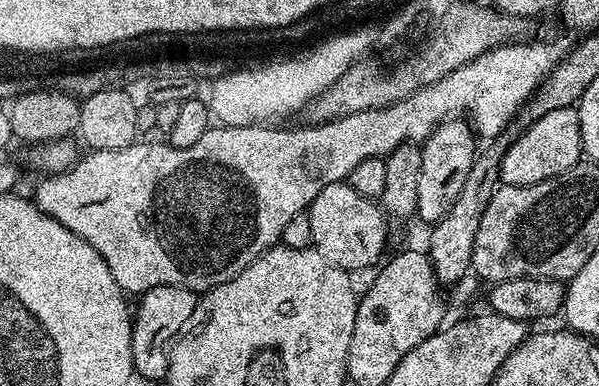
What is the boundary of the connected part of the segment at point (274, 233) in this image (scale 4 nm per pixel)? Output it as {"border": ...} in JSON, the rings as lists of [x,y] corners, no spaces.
{"border":[[[520,39],[506,45],[493,47],[481,55],[477,55],[477,59],[449,71],[447,75],[433,83],[422,85],[415,93],[411,93],[405,99],[401,99],[392,105],[386,105],[380,109],[357,111],[344,117],[337,117],[334,121],[307,123],[304,129],[271,129],[275,127],[267,123],[219,125],[207,129],[205,135],[201,135],[201,139],[197,139],[197,143],[193,143],[193,147],[173,147],[169,143],[158,145],[155,141],[149,141],[153,139],[143,139],[129,147],[121,147],[113,151],[96,149],[88,152],[86,154],[88,157],[80,156],[75,164],[70,169],[65,170],[64,173],[44,176],[42,178],[43,182],[35,189],[33,200],[42,213],[57,219],[57,223],[69,227],[69,231],[73,231],[73,235],[85,239],[89,243],[89,247],[93,247],[97,251],[97,255],[101,255],[101,259],[105,259],[109,271],[113,271],[113,279],[117,279],[117,283],[122,287],[124,294],[132,295],[131,293],[135,293],[134,295],[142,295],[158,285],[180,285],[192,291],[206,291],[215,285],[233,279],[245,267],[249,267],[249,263],[253,263],[258,259],[266,249],[274,249],[276,245],[280,244],[289,219],[293,219],[293,215],[304,212],[310,207],[313,199],[317,199],[317,195],[321,191],[325,191],[325,187],[346,182],[347,176],[351,174],[353,167],[357,167],[357,163],[361,163],[361,159],[373,159],[374,157],[385,159],[397,147],[408,143],[422,143],[431,136],[431,132],[438,125],[456,119],[466,121],[480,138],[494,139],[502,135],[507,126],[514,122],[523,104],[535,96],[535,90],[538,89],[543,78],[551,73],[553,67],[559,61],[562,61],[565,56],[565,45],[563,49],[563,45],[559,41],[531,40]]]}

